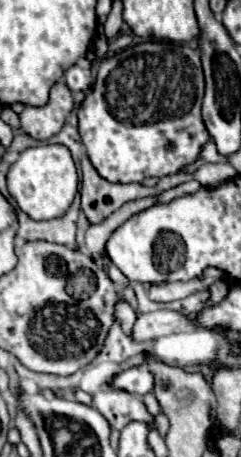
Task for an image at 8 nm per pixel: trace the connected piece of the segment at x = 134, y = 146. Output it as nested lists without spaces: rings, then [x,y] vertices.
[[[140,42],[134,48],[124,48],[112,58],[104,58],[98,68],[96,82],[90,94],[84,98],[78,120],[80,136],[88,150],[90,162],[102,178],[108,182],[142,182],[144,178],[164,178],[194,164],[200,158],[202,148],[210,140],[202,122],[202,96],[204,74],[200,66],[200,54],[186,44],[176,42]]]

